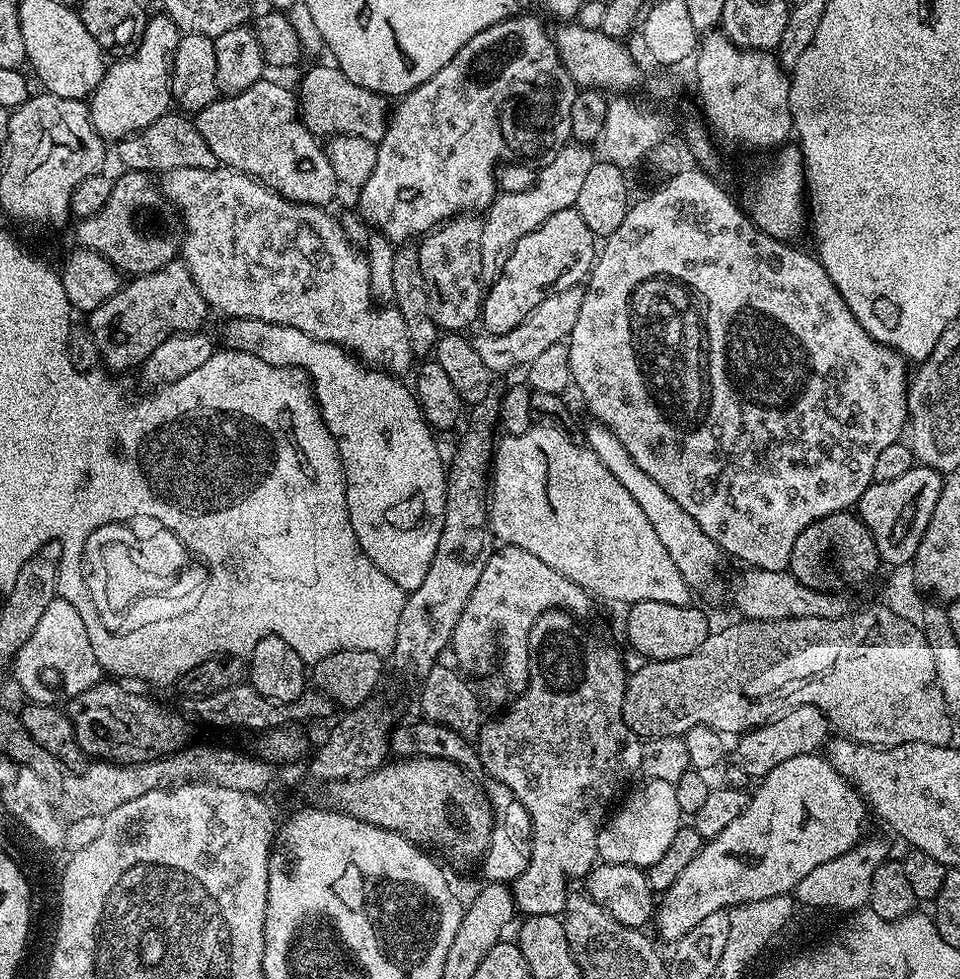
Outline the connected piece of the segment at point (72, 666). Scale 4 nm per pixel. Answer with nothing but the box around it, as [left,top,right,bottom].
[10,598,102,704]

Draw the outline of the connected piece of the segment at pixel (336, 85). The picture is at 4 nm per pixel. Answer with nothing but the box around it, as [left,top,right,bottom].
[298,64,390,142]

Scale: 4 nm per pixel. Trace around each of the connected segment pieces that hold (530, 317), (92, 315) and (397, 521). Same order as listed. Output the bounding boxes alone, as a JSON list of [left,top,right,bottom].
[[474,286,585,374],[86,262,210,374],[224,318,446,593]]

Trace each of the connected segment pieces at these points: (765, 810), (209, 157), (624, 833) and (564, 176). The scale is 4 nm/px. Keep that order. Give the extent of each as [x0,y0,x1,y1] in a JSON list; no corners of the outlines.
[[654,754,870,942],[118,114,217,174],[596,781,682,868],[482,142,594,282]]

